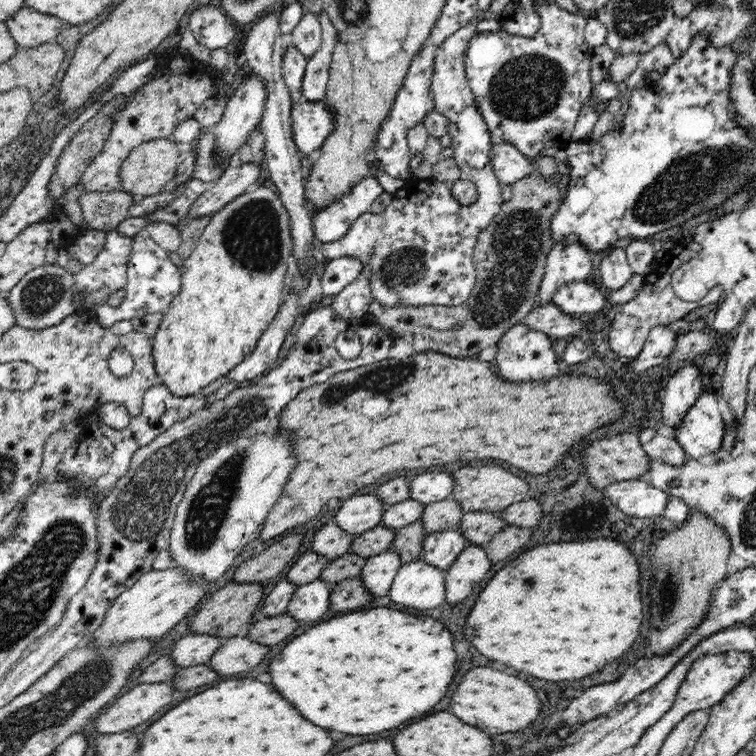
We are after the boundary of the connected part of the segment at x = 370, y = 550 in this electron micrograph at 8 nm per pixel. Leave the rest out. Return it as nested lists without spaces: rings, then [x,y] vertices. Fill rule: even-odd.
[[[384,525],[374,526],[362,534],[355,535],[350,546],[350,553],[354,553],[365,559],[376,556],[381,552],[391,549],[395,531]]]

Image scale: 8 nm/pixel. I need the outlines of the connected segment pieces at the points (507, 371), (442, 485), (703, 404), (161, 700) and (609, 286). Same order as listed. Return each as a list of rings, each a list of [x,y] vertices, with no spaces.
[[[518,324],[510,328],[496,346],[496,372],[502,376],[506,382],[528,382],[528,380],[538,380],[546,374],[546,370],[552,364],[559,363],[559,357],[554,354],[552,340],[544,332],[532,329],[526,324]]]
[[[428,472],[414,476],[408,487],[410,499],[427,505],[448,499],[454,488],[454,479],[450,472]]]
[[[702,391],[671,431],[675,440],[694,460],[712,460],[719,452],[725,430],[717,395]]]
[[[170,682],[134,685],[105,707],[106,712],[94,720],[94,730],[98,734],[116,734],[144,724],[172,702],[172,692]]]
[[[622,248],[610,249],[599,264],[602,288],[609,292],[620,290],[635,274],[626,260],[626,251]]]

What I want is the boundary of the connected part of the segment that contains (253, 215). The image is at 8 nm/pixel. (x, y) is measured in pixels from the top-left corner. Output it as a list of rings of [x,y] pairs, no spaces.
[[[253,187],[213,213],[194,251],[183,261],[180,292],[163,313],[153,338],[152,357],[158,383],[168,387],[175,397],[200,394],[202,388],[246,360],[279,312],[292,248],[289,212],[280,197],[267,187]]]

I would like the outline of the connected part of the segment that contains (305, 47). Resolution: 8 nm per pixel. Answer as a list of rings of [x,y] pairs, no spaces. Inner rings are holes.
[[[316,11],[304,14],[291,33],[294,47],[308,59],[314,56],[323,39]]]

